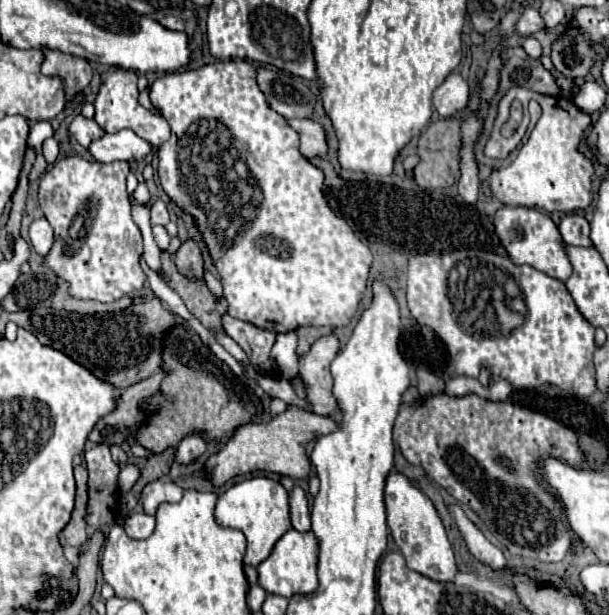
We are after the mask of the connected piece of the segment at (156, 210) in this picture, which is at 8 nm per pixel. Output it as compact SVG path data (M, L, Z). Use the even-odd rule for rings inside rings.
M158 199L151 207L150 210L151 225L167 225L170 221L168 217L167 205L161 199Z

